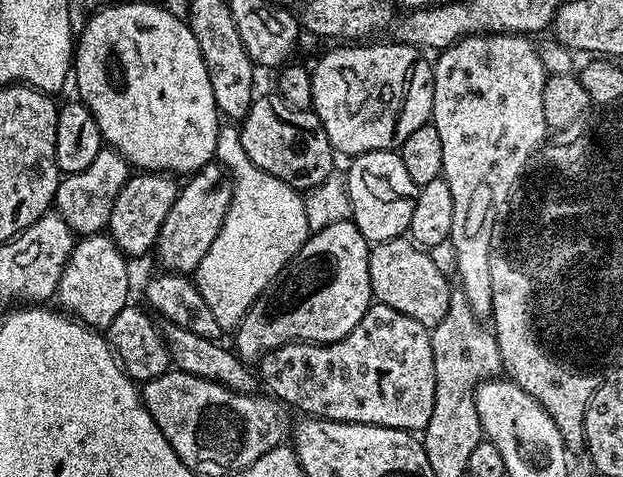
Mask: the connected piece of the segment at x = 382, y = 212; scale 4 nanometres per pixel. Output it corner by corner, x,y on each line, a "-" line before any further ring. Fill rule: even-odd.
372,150
356,155
345,174
349,199
353,209
353,221
371,244
400,238
411,224
411,212
415,212
415,200
419,187
407,168
403,168
400,153
392,150

